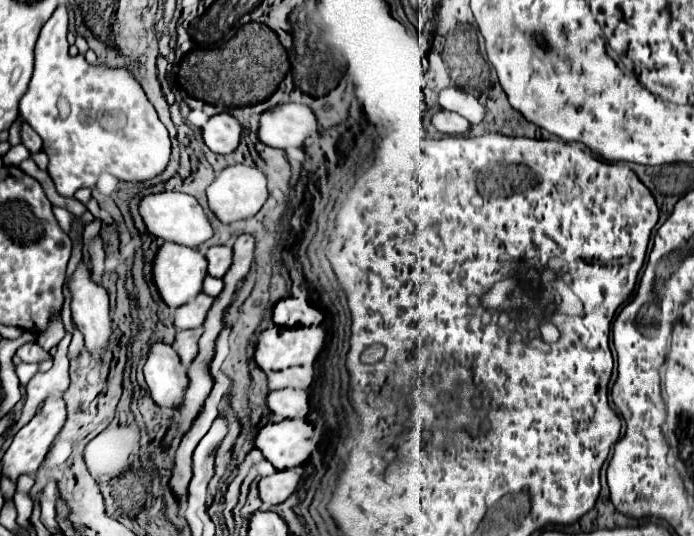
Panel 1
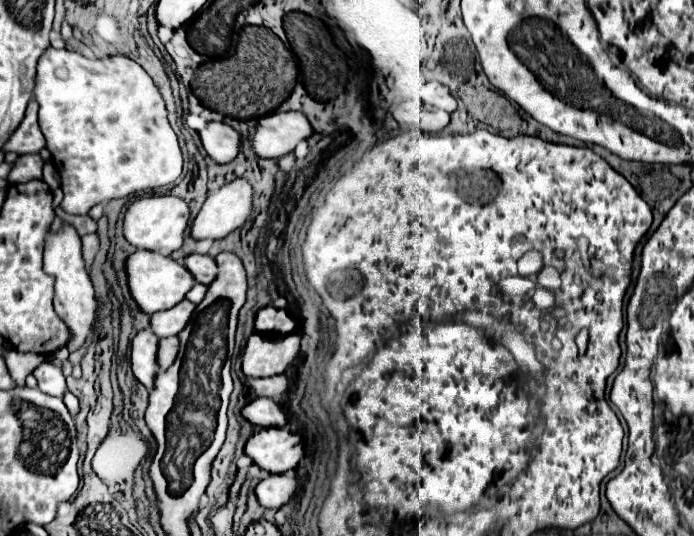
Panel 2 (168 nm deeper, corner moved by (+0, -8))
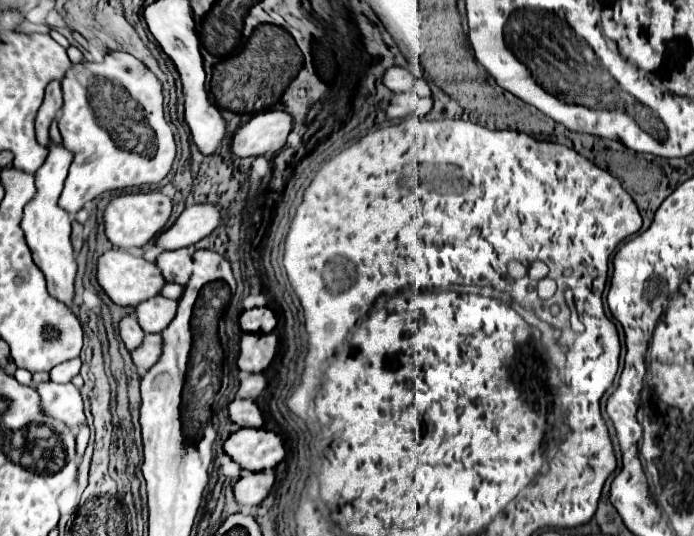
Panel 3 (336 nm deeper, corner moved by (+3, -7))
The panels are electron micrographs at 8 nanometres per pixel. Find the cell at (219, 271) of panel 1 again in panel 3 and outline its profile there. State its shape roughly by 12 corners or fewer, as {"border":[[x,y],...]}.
{"border":[[192,249],[164,251],[158,267],[166,281],[186,285]]}

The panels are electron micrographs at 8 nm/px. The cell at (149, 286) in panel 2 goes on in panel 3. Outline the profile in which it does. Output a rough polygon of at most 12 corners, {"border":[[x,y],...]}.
{"border":[[130,251],[98,259],[98,283],[116,305],[160,295],[156,263]]}

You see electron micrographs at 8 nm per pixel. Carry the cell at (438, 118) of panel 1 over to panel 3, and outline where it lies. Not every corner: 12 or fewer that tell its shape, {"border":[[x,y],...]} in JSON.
{"border":[[414,93],[392,97],[388,119],[408,115],[422,117],[424,107],[432,109],[428,99]]}

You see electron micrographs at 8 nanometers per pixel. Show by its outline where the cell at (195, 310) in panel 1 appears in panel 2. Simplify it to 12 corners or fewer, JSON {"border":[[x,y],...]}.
{"border":[[181,300],[151,314],[157,338],[177,336],[195,304]]}

